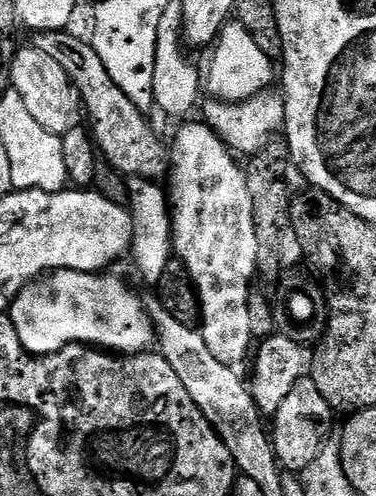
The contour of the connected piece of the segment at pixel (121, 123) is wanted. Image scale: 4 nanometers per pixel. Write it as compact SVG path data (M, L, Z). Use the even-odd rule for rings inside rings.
M71 30L61 32L35 32L33 38L33 46L41 54L49 54L49 58L53 58L53 62L58 62L62 70L68 74L75 90L79 93L82 107L84 108L86 117L89 116L89 130L92 139L95 142L98 151L106 160L106 163L112 168L117 169L125 176L138 176L140 179L161 180L168 175L170 169L169 150L164 144L158 140L155 133L152 132L144 114L139 110L138 106L131 100L132 96L126 89L117 86L113 78L108 74L104 62L97 54L97 50L86 39L83 40L79 36L74 36Z

